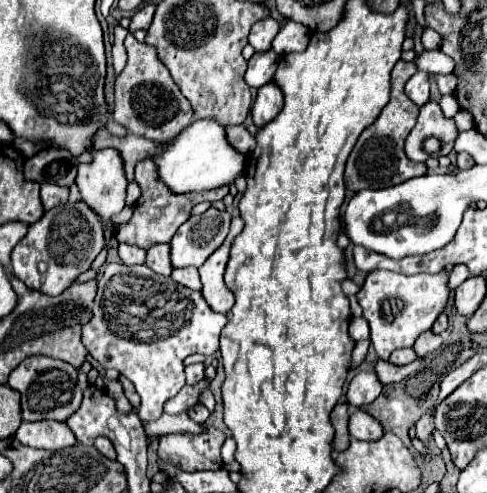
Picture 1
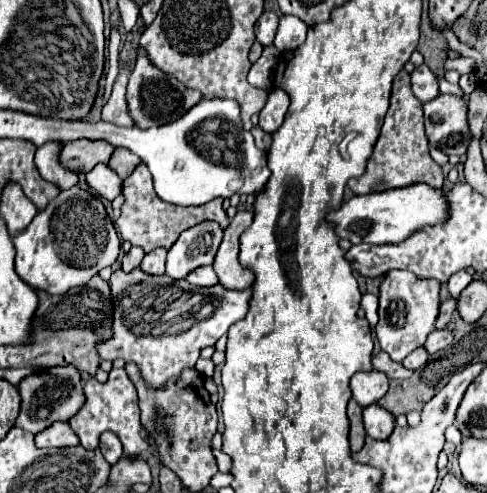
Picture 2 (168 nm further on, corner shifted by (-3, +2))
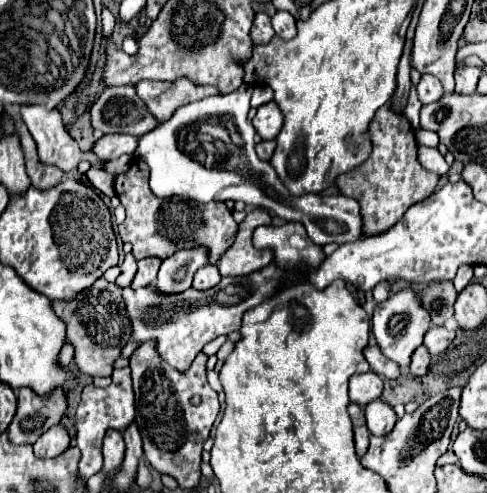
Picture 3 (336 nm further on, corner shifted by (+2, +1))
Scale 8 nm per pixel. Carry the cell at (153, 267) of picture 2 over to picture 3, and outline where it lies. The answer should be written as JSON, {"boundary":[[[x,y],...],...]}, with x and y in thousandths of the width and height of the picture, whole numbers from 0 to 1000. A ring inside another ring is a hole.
{"boundary":[[[296,523],[283,531],[283,552],[271,568],[271,584],[292,584],[292,580],[308,580],[320,568],[324,544],[329,544],[333,527],[329,523]]]}

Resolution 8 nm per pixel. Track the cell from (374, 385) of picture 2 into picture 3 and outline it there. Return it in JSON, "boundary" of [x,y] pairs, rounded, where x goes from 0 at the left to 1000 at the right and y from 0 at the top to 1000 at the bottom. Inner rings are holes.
{"boundary":[[[760,751],[747,759],[727,759],[719,767],[719,811],[731,815],[739,828],[780,807],[780,799],[784,799],[784,771],[772,755]]]}

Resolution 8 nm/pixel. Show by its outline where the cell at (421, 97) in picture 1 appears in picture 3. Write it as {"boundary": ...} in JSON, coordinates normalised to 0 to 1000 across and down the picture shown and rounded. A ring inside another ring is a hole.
{"boundary":[[[879,150],[867,154],[867,162],[854,174],[854,183],[858,183],[858,195],[862,195],[867,211],[895,207],[895,203],[903,203],[912,195],[912,178],[908,178],[903,162],[895,154],[879,154]]]}

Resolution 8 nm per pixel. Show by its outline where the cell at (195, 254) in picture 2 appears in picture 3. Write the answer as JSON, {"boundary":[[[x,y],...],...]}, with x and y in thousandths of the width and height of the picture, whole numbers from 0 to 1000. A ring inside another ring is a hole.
{"boundary":[[[394,503],[394,507],[370,507],[353,515],[353,523],[341,523],[324,548],[324,564],[316,588],[329,596],[370,596],[386,584],[394,584],[394,564],[407,544],[423,535],[423,507],[419,503]]]}

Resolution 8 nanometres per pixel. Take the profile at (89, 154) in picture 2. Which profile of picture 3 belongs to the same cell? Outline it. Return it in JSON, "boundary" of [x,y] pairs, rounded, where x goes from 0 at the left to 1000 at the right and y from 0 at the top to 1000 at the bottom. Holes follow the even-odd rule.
{"boundary":[[[222,272],[209,284],[193,292],[197,316],[205,316],[214,329],[246,320],[251,312],[275,312],[279,308],[279,276],[259,276],[259,272]]]}

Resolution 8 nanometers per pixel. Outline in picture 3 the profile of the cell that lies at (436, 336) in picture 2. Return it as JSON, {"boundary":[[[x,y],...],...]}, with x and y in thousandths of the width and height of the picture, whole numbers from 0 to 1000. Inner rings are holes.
{"boundary":[[[887,661],[871,682],[871,698],[887,722],[912,714],[928,690],[932,690],[932,669],[916,661]]]}

